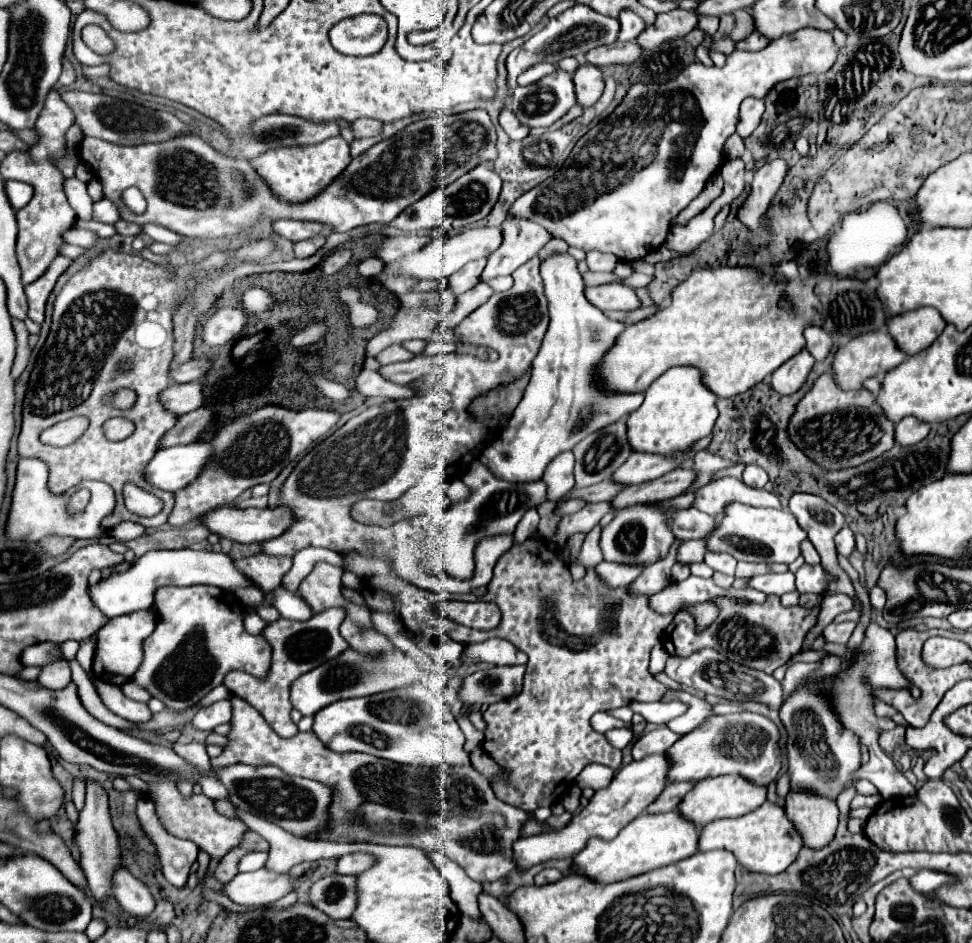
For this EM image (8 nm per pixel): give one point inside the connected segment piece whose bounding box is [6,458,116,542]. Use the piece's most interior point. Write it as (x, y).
(36, 513)

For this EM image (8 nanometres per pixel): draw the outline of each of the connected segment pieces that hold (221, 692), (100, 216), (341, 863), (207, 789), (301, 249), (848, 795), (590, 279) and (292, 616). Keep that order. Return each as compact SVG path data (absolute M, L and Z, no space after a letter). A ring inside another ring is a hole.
M222 684L222 686L214 688L214 690L206 696L206 700L200 700L200 706L208 706L208 704L214 704L216 700L224 700L224 698L232 698L232 694L230 694L230 690Z
M104 198L94 204L92 216L94 216L94 220L106 222L106 224L116 224L116 222L120 220L120 216L118 216L118 212L116 212L116 206L114 206L110 200L104 200Z
M354 852L348 856L342 856L338 860L338 874L362 874L364 870L372 868L376 862L376 856L368 854L368 852Z
M204 776L204 780L200 780L202 792L212 798L212 800L220 800L220 798L228 798L228 792L224 792L224 786L216 780L216 776Z
M318 234L316 238L304 240L304 242L296 242L296 244L294 244L296 258L310 258L310 256L314 256L324 244L326 244L326 238L324 238L322 234Z
M849 785L840 794L838 794L838 798L836 798L836 804L838 804L838 808L840 808L840 812L842 812L842 816L846 816L846 812L848 812L848 806L850 806L850 802L852 802L852 798L856 796L856 790L853 785Z
M588 270L588 272L582 274L582 278L584 278L586 286L600 286L600 284L618 284L618 282L622 282L622 278L618 278L614 272L592 272L592 270Z
M276 588L274 592L270 592L274 596L274 608L288 620L308 620L312 618L312 610L308 606L304 606L304 600L300 600L298 594L288 592L284 588Z

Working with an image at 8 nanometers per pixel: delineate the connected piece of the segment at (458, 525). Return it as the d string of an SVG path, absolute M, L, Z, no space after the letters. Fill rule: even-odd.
M478 460L468 466L462 480L466 482L466 486L470 486L472 496L466 502L452 504L450 510L444 514L446 516L446 530L444 530L446 536L442 538L442 546L438 546L440 554L432 556L432 560L430 560L430 570L434 574L448 572L454 578L466 580L474 572L472 554L474 554L476 544L484 536L512 534L516 524L522 520L522 516L528 508L538 508L542 502L546 502L546 482L544 480L536 480L536 482L528 482L528 484L526 482L522 482L522 484L508 482L508 480L494 476L490 472L490 468Z

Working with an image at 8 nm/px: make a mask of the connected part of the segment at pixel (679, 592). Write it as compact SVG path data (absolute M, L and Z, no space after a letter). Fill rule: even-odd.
M690 576L684 582L676 582L676 584L668 584L662 592L650 596L650 604L652 608L656 608L656 612L666 612L672 614L676 612L680 606L686 604L698 604L698 602L706 602L706 600L714 600L714 598L736 598L736 596L744 596L748 600L756 600L756 602L764 602L766 594L758 592L758 590L736 590L736 588L720 588L714 584L712 578L698 578L698 576Z

